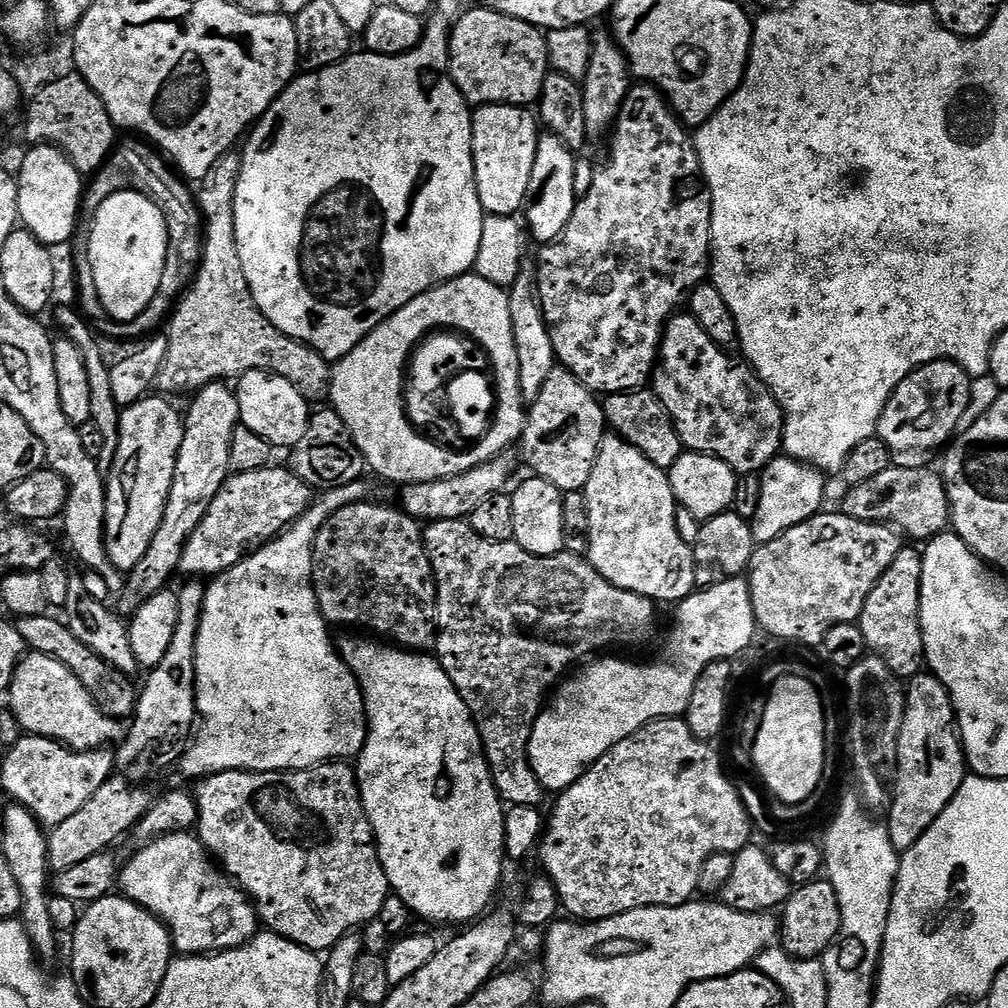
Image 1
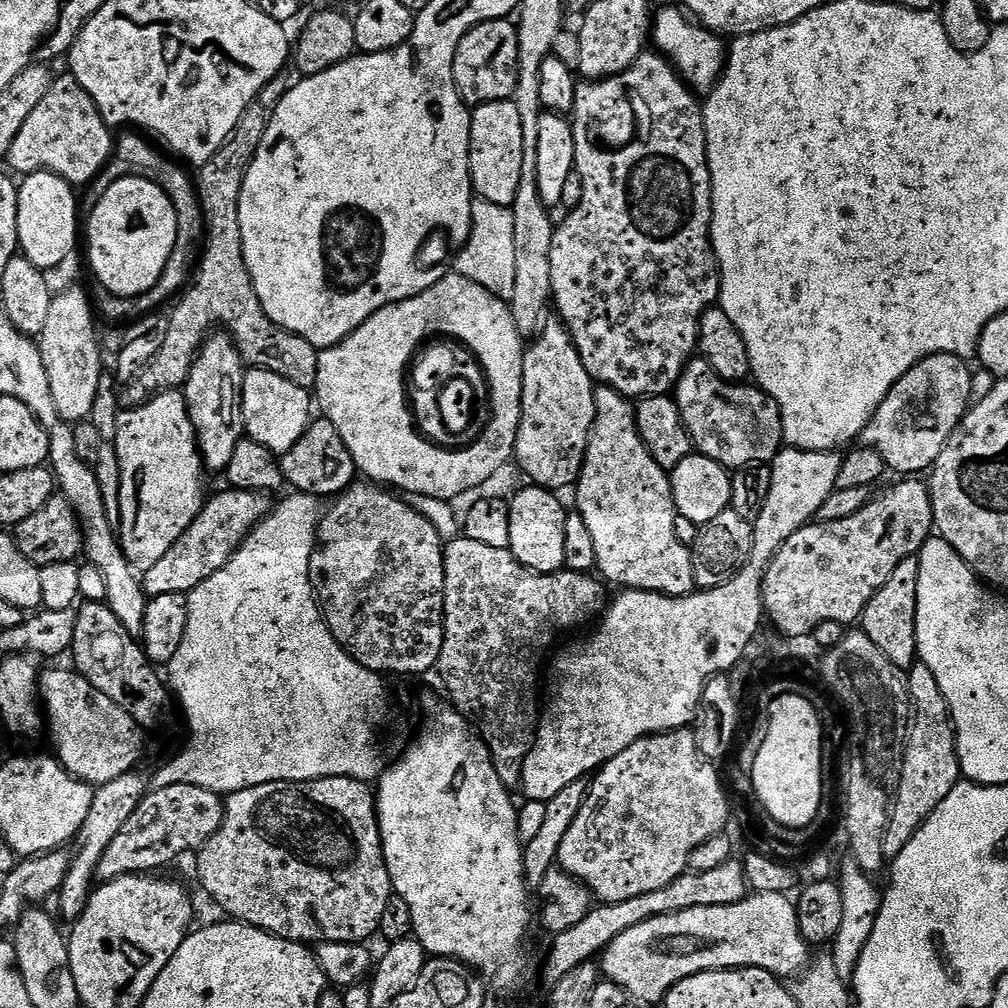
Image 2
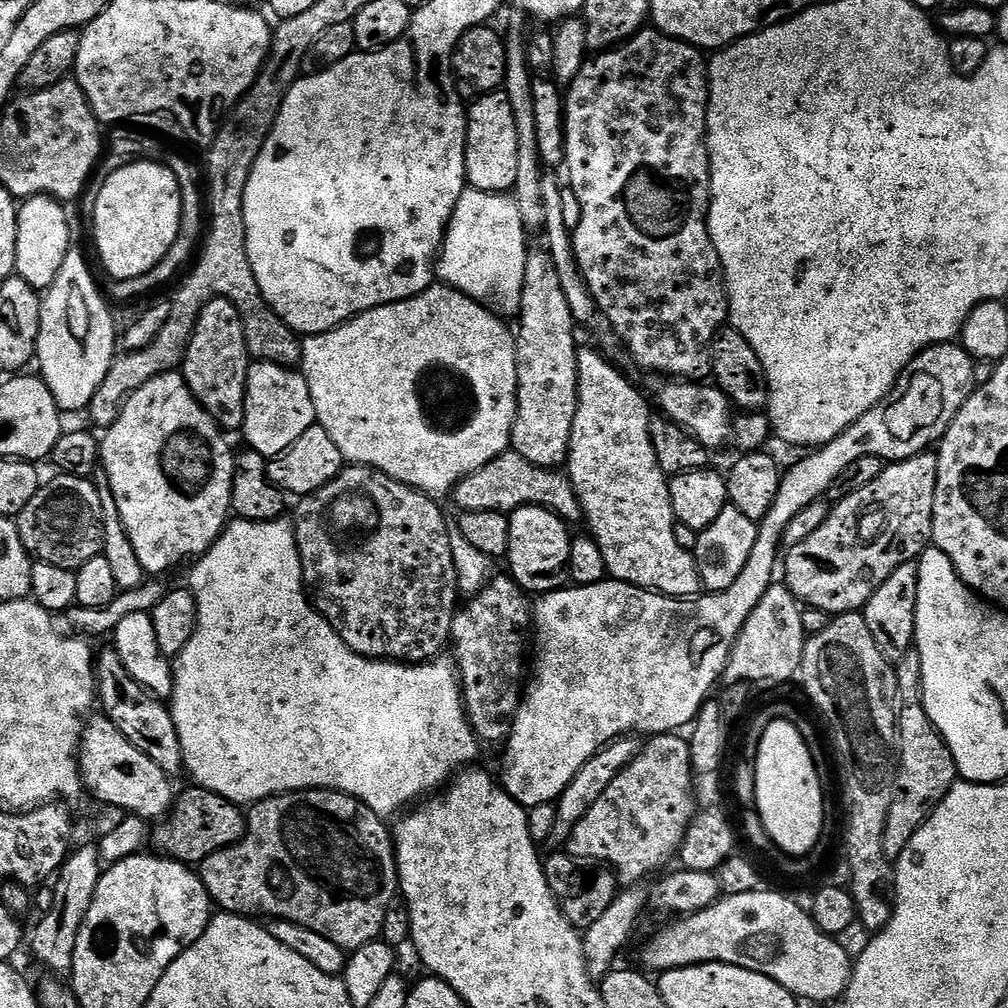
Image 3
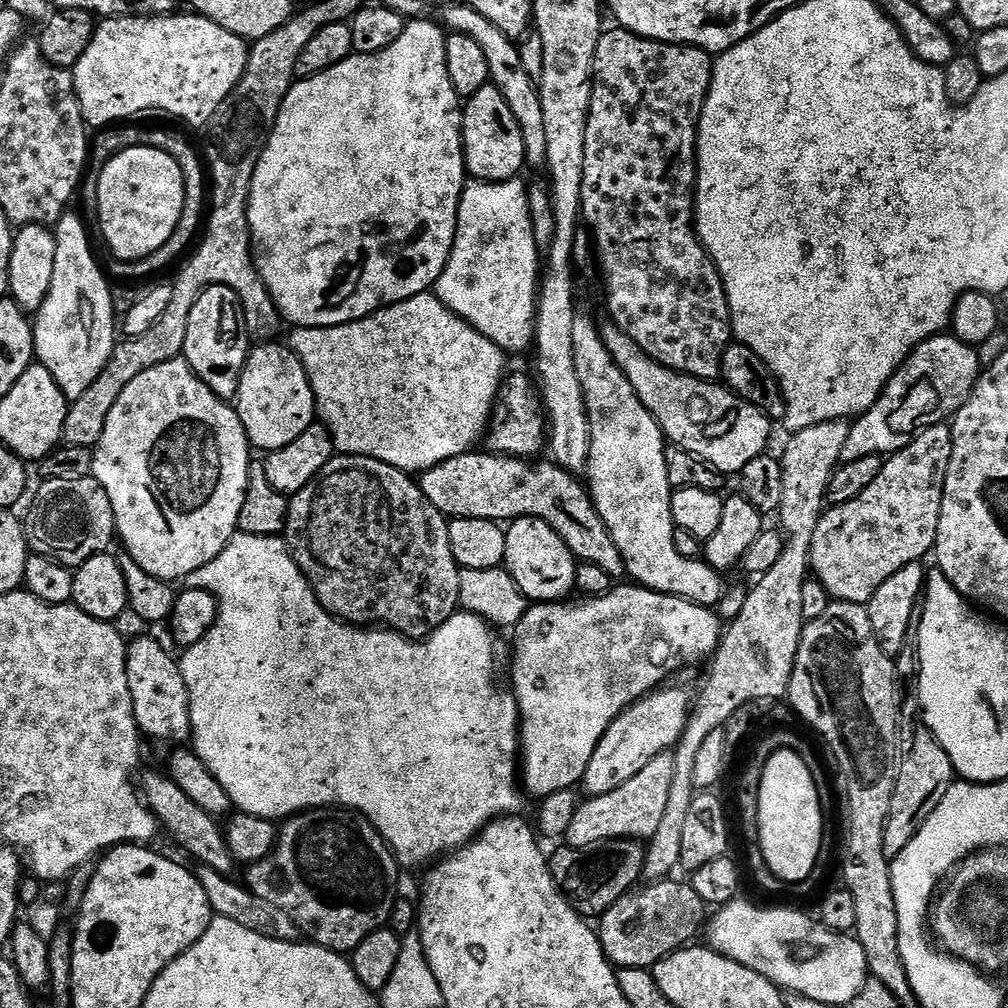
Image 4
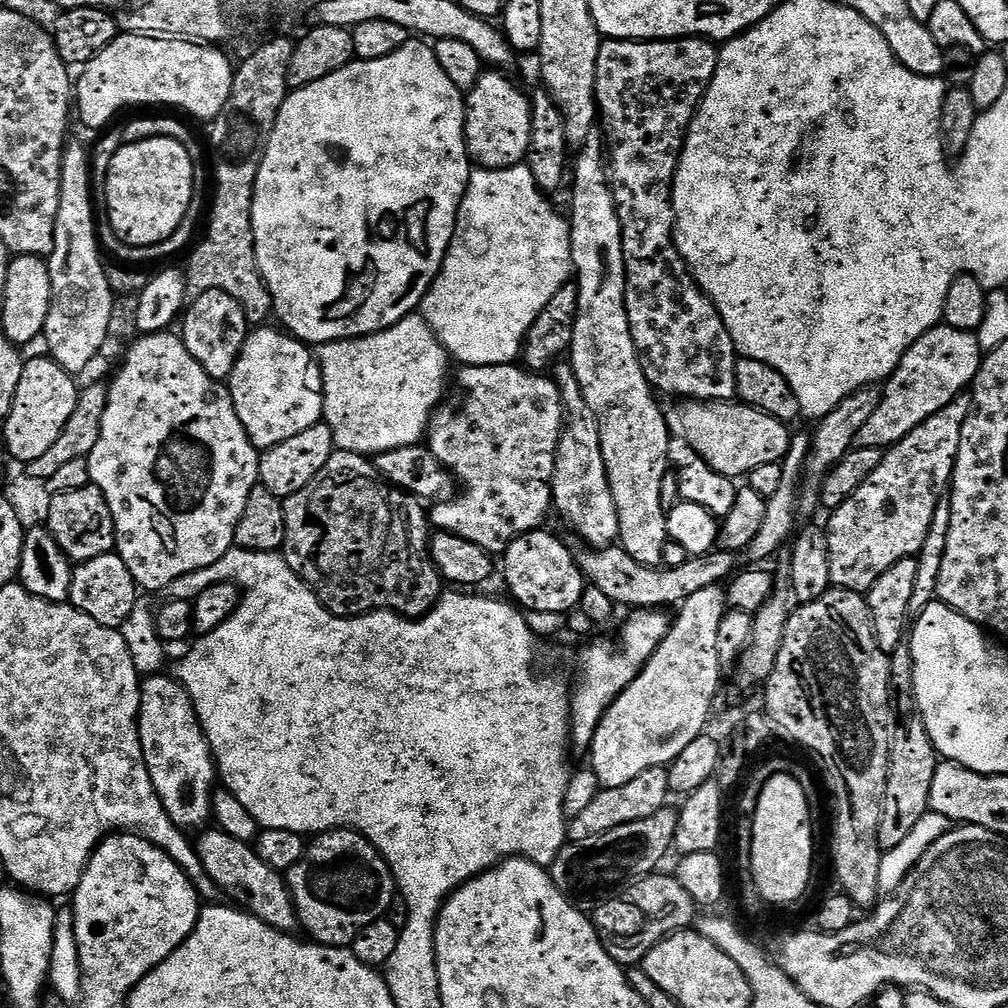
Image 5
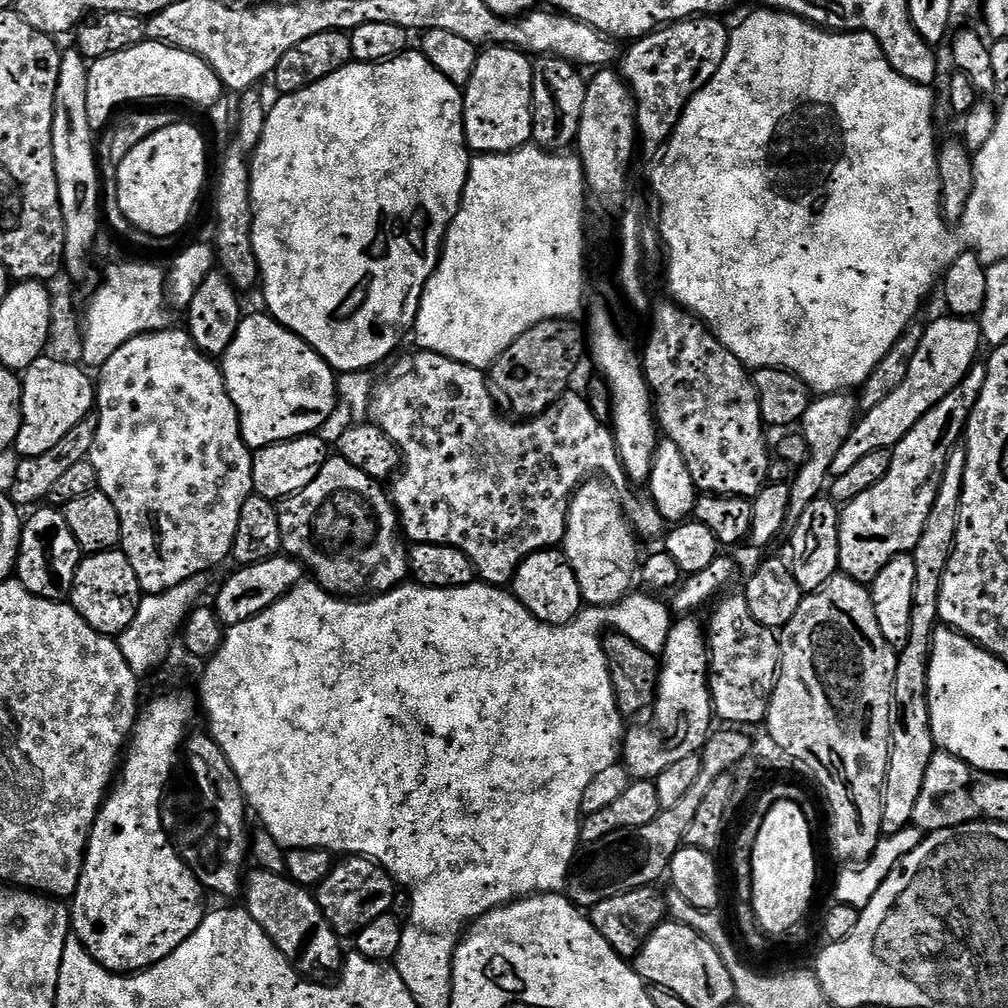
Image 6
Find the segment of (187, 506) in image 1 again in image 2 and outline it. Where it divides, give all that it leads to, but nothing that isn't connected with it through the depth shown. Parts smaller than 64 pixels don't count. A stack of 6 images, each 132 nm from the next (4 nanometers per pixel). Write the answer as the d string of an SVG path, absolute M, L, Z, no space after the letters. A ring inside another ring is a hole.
M216 330L201 344L188 381L183 386L190 422L196 431L196 443L200 445L200 458L209 473L227 473L234 449L240 440L245 439L242 410L245 371L244 359L240 357L232 337L223 330Z

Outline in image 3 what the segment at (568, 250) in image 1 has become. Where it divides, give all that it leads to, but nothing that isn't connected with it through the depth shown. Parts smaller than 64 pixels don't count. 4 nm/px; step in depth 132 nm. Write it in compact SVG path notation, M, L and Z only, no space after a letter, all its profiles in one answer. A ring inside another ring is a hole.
M641 30L615 50L604 50L593 55L580 69L579 76L571 81L564 102L564 151L563 167L568 168L567 183L581 203L581 221L572 232L572 245L588 293L596 299L599 315L612 323L628 352L644 368L652 372L665 372L668 378L683 378L704 382L712 376L712 343L716 333L728 320L728 290L724 283L724 267L718 250L708 232L708 205L712 202L712 171L708 157L708 79L709 65L701 49L673 40L659 30Z

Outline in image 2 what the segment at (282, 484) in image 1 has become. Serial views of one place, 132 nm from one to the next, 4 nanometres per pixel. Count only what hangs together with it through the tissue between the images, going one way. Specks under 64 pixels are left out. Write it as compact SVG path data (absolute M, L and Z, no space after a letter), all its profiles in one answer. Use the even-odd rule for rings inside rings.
M229 487L228 492L217 496L209 495L204 502L204 509L190 522L190 526L162 554L161 560L150 570L142 573L144 595L151 598L158 594L187 594L193 592L206 578L218 574L226 562L240 549L240 544L256 529L257 524L272 511L274 500L267 492L251 492L241 488Z

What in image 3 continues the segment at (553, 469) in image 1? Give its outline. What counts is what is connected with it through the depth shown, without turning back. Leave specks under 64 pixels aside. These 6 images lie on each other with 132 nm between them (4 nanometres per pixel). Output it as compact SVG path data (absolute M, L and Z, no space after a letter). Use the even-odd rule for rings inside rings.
M529 247L519 320L520 329L517 327L514 332L518 386L510 448L522 454L526 462L534 462L534 466L560 470L568 462L574 414L578 410L578 343L575 336L578 325L547 247Z

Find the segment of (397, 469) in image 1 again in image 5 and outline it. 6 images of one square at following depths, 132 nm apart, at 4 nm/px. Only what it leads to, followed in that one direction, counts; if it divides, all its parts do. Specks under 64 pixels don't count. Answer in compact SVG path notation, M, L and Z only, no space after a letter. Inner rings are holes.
M420 314L402 318L402 322L369 336L319 345L318 376L324 393L323 423L331 428L337 449L375 458L381 452L419 445L428 435L433 412L441 407L445 399L448 364L448 351L440 345L427 319Z

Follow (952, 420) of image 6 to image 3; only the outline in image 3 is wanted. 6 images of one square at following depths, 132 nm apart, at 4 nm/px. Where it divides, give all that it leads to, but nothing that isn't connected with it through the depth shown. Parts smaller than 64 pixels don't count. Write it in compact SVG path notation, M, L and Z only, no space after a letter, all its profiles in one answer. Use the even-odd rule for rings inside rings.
M920 452L905 460L889 463L870 482L844 500L835 501L826 522L798 546L787 549L782 560L782 580L801 605L817 608L829 614L860 612L868 600L898 570L900 564L916 560L932 544L932 519L934 518L934 490L938 482L936 452Z

